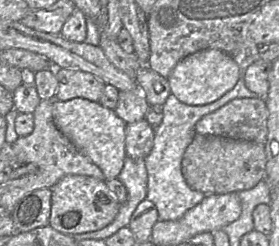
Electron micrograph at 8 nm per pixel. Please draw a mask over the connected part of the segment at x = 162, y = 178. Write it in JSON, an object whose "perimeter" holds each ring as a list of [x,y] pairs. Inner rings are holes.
{"perimeter":[[[242,76],[231,90],[212,103],[206,105],[188,105],[170,94],[162,105],[163,119],[155,129],[152,150],[145,158],[148,176],[146,199],[155,204],[158,211],[158,220],[177,220],[207,197],[202,192],[192,190],[185,182],[181,172],[182,157],[196,135],[196,123],[205,115],[218,110],[229,101],[238,98],[258,98],[255,93],[246,87]]]}

